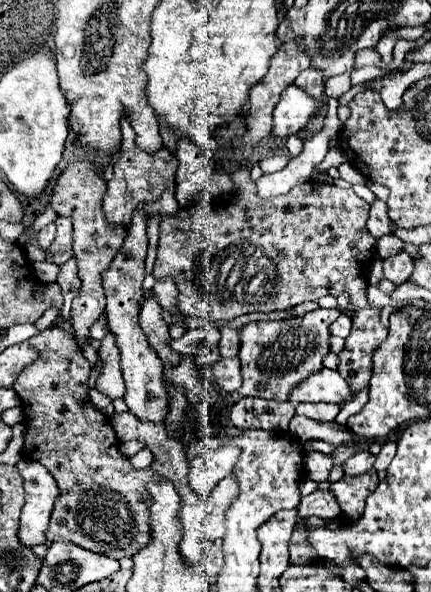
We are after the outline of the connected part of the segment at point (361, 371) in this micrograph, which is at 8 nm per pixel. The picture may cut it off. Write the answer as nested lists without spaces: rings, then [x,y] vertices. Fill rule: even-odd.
[[[244,165],[236,169],[232,175],[234,185],[238,187],[234,193],[224,197],[214,197],[206,207],[190,207],[180,209],[172,217],[164,217],[160,223],[160,239],[158,239],[158,257],[154,263],[154,277],[170,275],[178,285],[178,309],[186,317],[202,317],[208,321],[228,321],[244,313],[252,311],[276,311],[290,309],[300,301],[318,301],[324,295],[336,297],[340,291],[350,293],[350,307],[354,311],[352,317],[352,333],[346,337],[346,347],[340,353],[338,373],[350,383],[352,393],[364,389],[372,377],[372,357],[378,345],[386,339],[388,329],[380,323],[380,309],[370,307],[366,301],[366,269],[372,261],[372,253],[376,247],[376,239],[366,231],[366,219],[370,213],[370,205],[360,199],[352,189],[340,189],[336,185],[326,183],[302,183],[296,185],[290,193],[274,199],[262,199],[256,193],[256,183],[250,179],[250,167]],[[226,265],[242,265],[240,281],[230,289]]]

